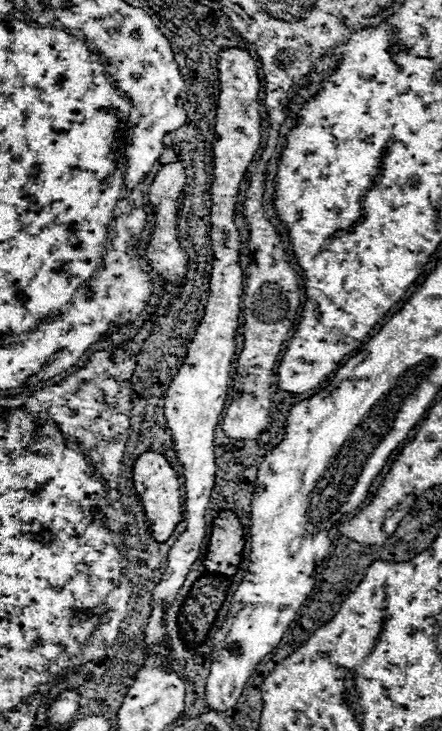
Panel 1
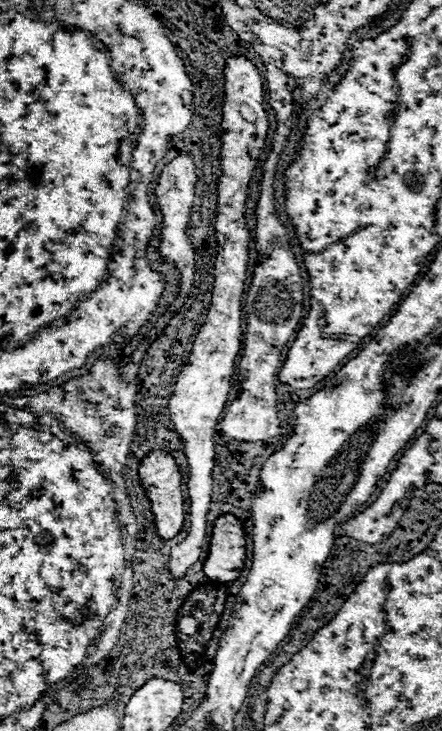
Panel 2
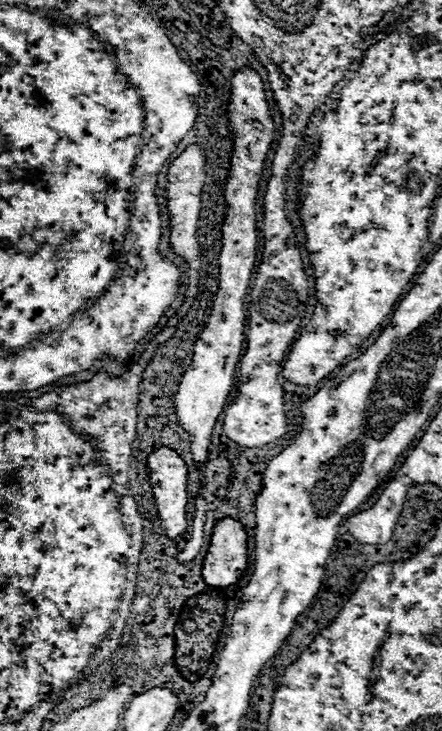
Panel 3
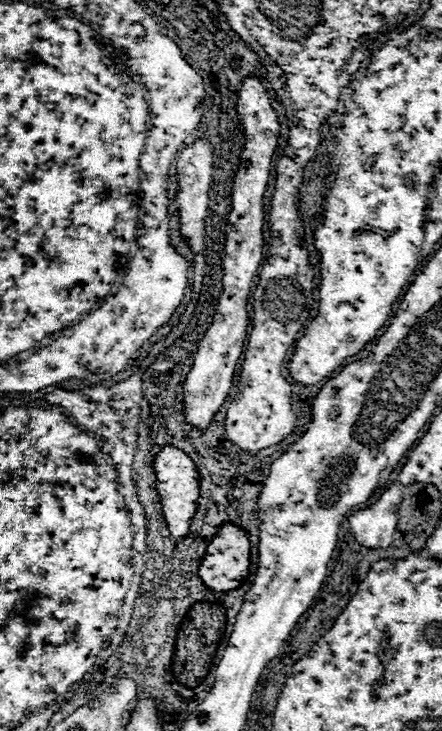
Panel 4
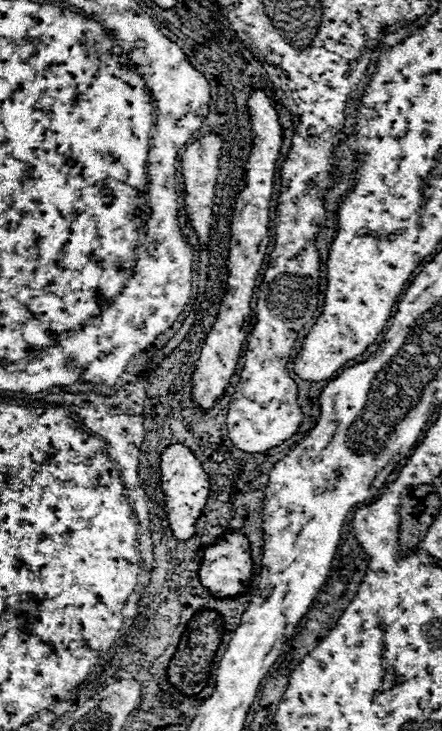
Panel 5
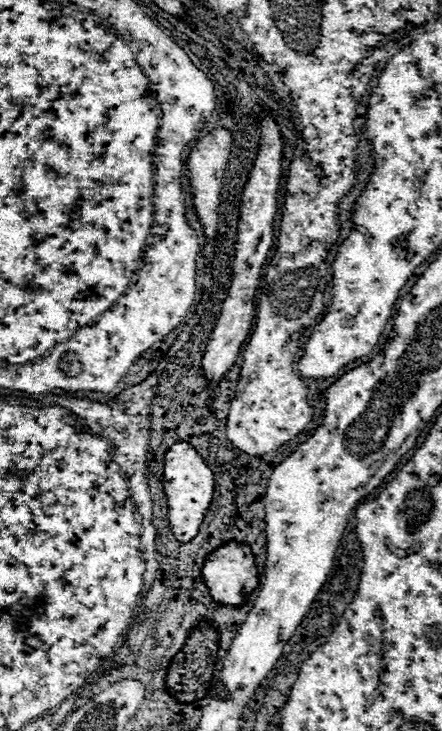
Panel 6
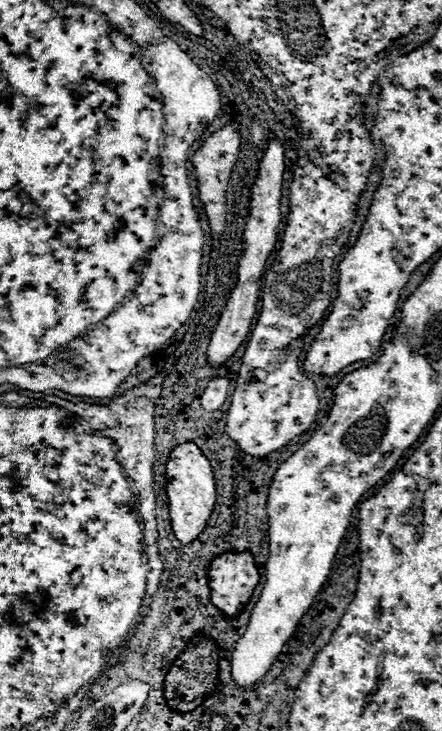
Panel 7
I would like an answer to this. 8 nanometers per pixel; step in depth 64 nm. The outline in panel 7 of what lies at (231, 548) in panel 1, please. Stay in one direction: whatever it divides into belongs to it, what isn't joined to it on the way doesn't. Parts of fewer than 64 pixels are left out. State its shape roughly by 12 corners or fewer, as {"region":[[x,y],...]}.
{"region":[[248,550],[216,556],[212,604],[238,616],[260,580]]}

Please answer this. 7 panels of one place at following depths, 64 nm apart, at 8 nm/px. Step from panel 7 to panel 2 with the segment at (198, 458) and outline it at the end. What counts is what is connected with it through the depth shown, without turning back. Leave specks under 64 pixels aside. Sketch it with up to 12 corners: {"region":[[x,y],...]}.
{"region":[[164,450],[138,466],[162,540],[184,524],[182,474]]}

